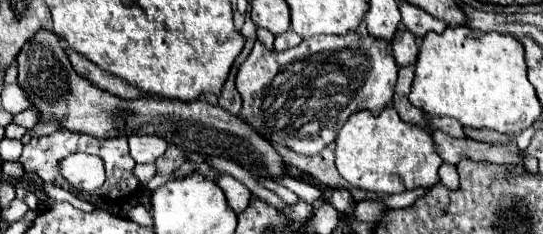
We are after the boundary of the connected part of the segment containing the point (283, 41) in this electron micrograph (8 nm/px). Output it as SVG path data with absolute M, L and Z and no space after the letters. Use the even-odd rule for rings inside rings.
M290 29L288 33L280 33L280 35L276 35L276 41L274 41L274 51L286 51L286 49L290 49L290 47L296 47L298 43L300 43L302 39Z

